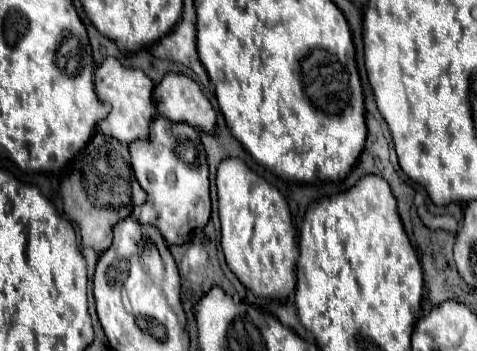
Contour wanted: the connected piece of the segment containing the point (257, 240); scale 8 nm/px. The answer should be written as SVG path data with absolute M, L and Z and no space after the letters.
M227 158L217 168L217 196L221 218L221 246L231 272L255 296L285 300L295 288L295 262L299 255L295 228L285 196L256 172L249 170L241 158Z

